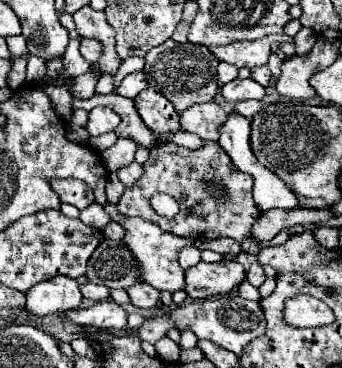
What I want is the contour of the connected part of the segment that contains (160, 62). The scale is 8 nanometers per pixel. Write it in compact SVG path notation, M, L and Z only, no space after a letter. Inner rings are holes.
M167 39L167 43L151 49L145 57L145 69L149 87L165 95L177 111L185 111L195 103L207 103L215 99L217 93L217 65L219 61L211 55L211 51L203 45L195 43L175 43L173 39Z

